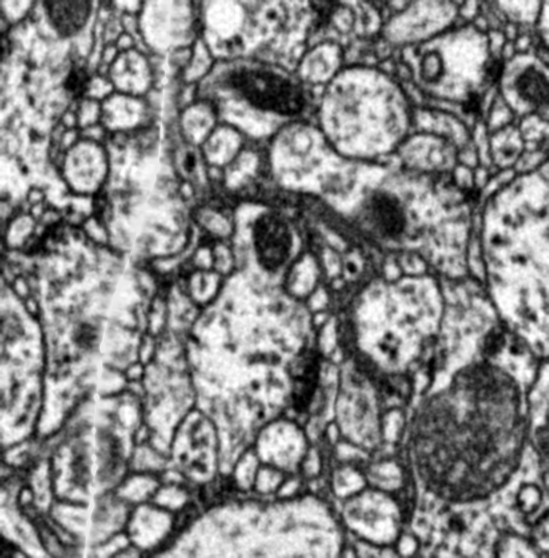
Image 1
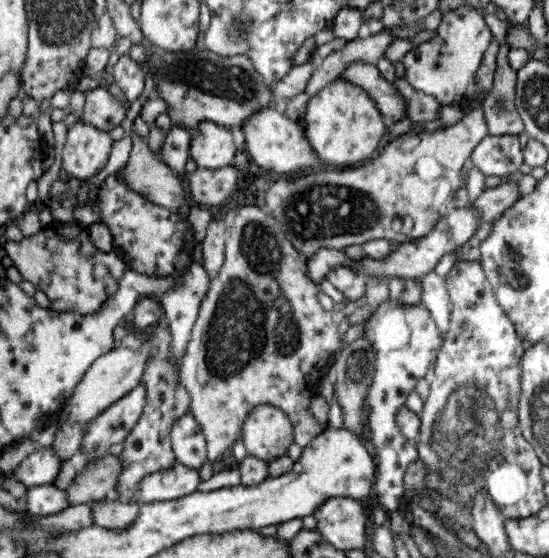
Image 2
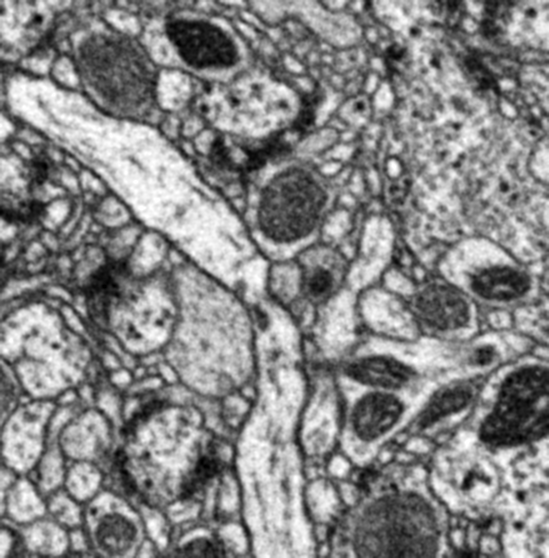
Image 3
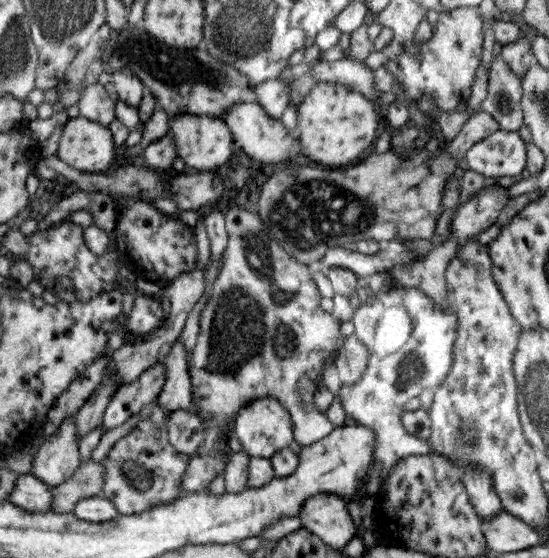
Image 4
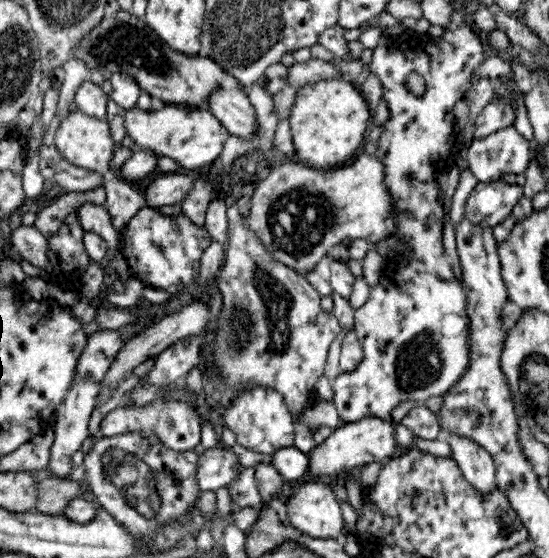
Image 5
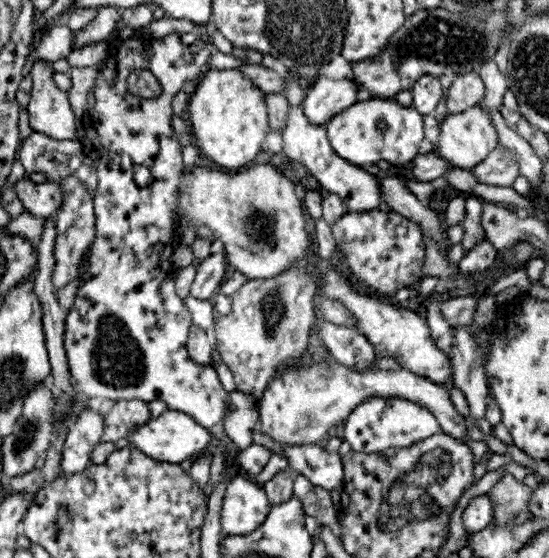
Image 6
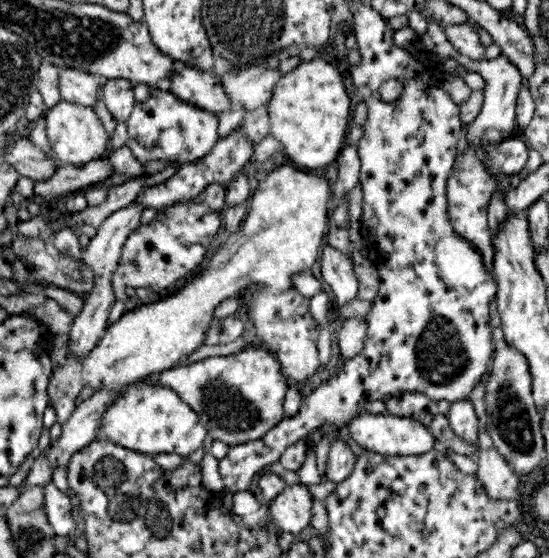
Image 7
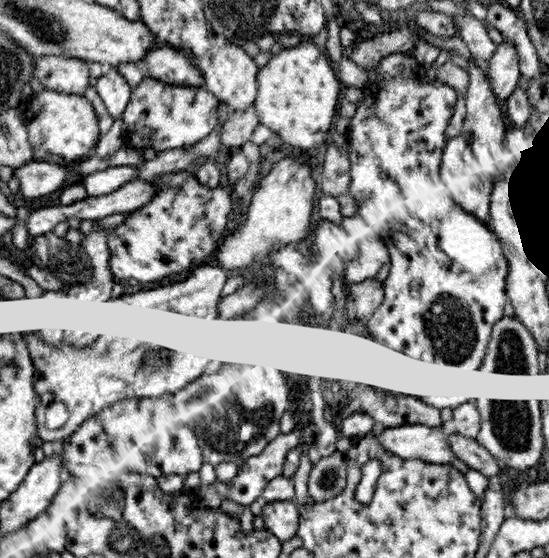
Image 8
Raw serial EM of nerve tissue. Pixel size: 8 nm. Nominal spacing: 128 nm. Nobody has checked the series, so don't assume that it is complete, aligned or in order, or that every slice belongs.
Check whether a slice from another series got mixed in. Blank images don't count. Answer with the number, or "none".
3

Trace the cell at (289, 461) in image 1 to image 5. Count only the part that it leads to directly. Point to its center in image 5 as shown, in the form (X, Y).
(259, 417)

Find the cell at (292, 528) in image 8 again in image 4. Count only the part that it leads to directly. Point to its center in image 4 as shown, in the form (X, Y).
(327, 516)

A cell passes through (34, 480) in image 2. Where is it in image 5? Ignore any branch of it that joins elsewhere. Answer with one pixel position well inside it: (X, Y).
(72, 418)

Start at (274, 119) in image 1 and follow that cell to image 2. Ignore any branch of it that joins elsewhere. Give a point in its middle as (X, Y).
(199, 86)

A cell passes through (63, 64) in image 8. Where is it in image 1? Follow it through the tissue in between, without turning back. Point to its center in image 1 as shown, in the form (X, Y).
(118, 113)

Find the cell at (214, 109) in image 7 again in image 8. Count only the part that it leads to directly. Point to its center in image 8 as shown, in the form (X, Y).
(165, 63)

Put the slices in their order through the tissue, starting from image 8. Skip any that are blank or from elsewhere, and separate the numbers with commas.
8, 7, 6, 5, 4, 2, 1

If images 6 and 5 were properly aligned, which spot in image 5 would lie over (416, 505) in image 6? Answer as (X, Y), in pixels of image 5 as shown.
(132, 505)

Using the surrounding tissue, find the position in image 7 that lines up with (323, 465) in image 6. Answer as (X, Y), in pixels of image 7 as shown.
(225, 465)

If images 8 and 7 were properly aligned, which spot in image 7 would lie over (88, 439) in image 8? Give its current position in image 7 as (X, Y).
(93, 416)

